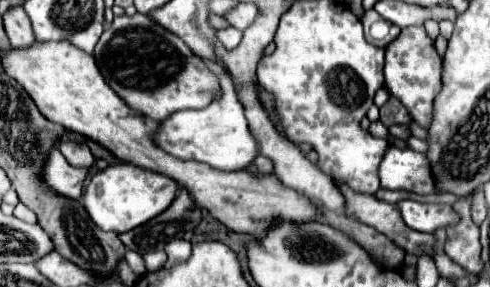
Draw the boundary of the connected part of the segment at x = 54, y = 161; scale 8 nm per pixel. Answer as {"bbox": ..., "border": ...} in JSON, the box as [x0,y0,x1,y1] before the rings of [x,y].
{"bbox":[41,148,89,200],"border":[[[53,148],[49,158],[45,160],[41,178],[45,182],[45,188],[49,188],[61,196],[79,200],[87,174],[89,174],[89,168],[71,166],[69,162],[65,162],[63,154],[57,148]]]}

